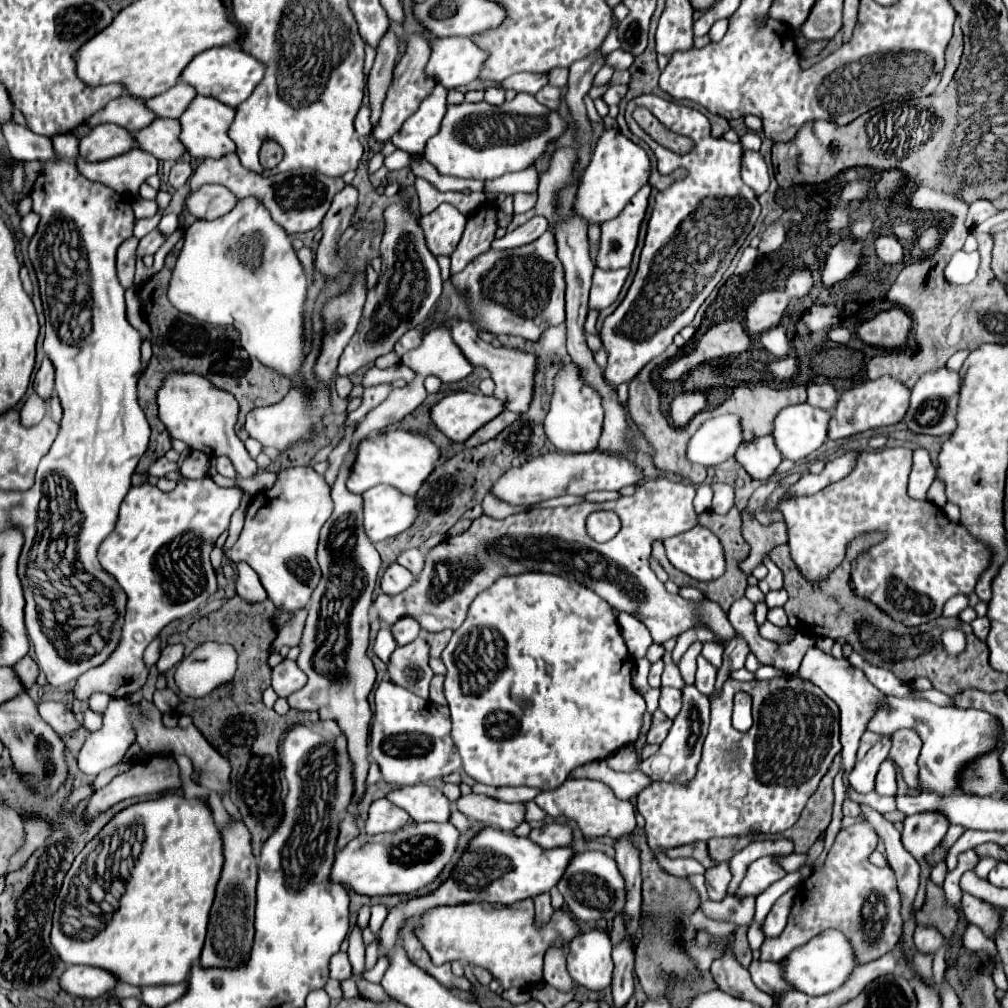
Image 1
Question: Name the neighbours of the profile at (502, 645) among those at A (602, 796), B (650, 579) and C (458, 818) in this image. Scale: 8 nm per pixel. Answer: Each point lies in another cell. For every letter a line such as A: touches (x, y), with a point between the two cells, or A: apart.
A: touches (556, 787)
B: touches (539, 571)
C: apart

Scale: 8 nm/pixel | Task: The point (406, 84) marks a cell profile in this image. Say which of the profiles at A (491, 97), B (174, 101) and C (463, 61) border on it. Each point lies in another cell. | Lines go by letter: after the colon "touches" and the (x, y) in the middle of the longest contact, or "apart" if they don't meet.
A: apart
B: apart
C: touches (426, 63)

